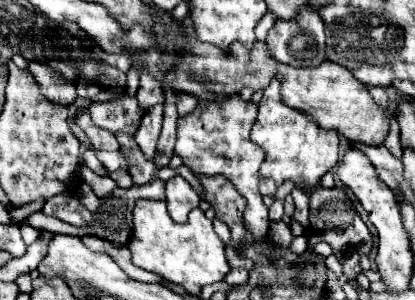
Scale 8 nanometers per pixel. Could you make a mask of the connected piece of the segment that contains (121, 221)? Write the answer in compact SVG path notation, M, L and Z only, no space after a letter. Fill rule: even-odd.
M152 178L148 184L116 188L116 192L120 194L112 194L100 200L92 222L88 226L82 226L80 234L128 244L128 236L132 234L132 208L136 206L136 200L164 200L164 180Z

